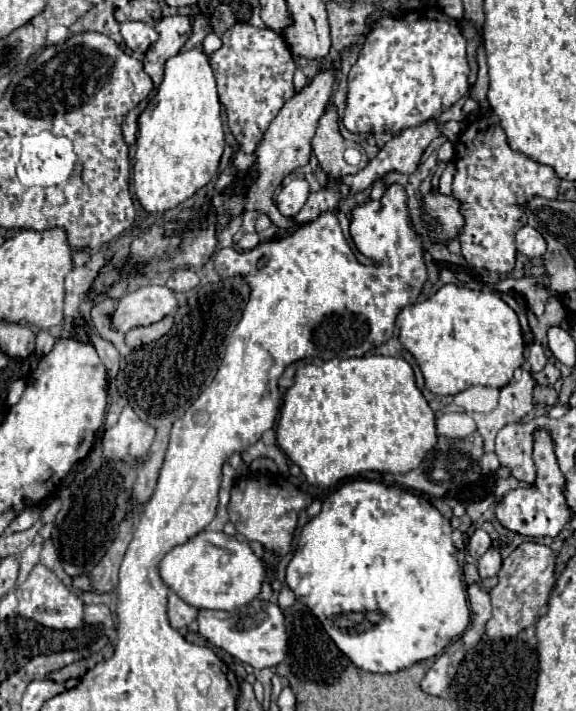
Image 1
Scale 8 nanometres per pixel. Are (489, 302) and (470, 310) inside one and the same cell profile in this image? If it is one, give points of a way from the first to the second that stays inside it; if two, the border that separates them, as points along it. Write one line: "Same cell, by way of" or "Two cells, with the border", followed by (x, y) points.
Same cell, by way of (480, 308)

